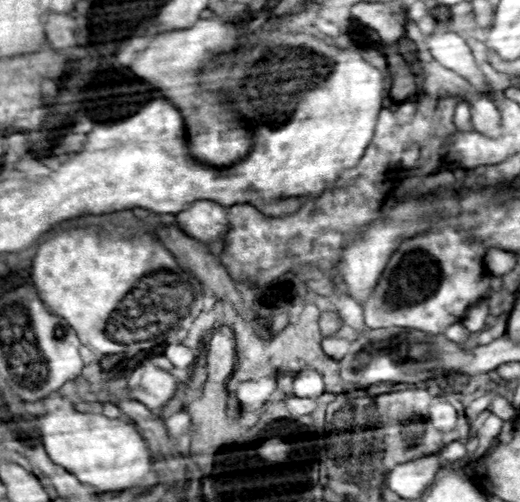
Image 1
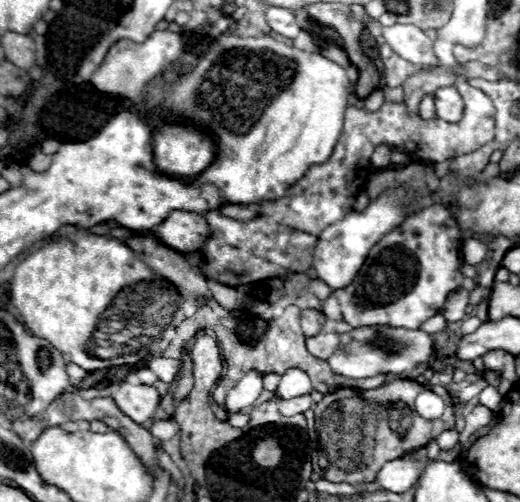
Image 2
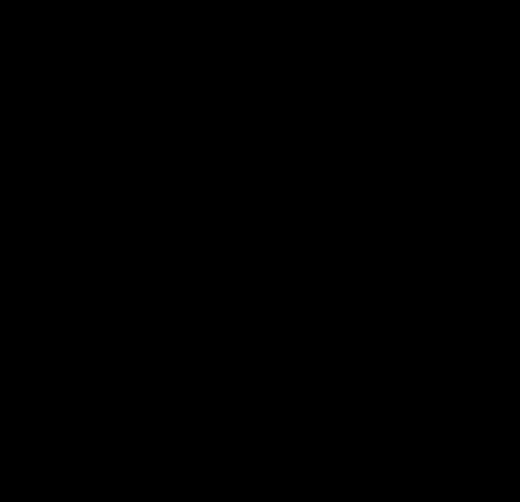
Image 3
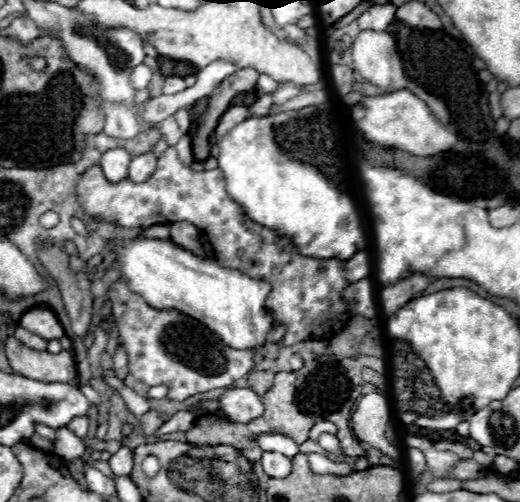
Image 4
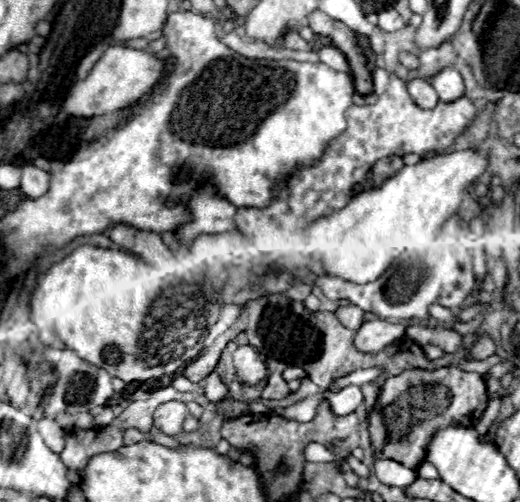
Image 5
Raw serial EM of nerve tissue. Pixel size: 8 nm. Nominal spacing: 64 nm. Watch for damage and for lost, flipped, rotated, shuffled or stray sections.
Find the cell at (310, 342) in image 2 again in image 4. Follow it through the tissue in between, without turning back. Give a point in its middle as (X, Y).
(241, 405)

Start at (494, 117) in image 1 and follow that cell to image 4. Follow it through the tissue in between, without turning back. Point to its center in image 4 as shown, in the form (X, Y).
(114, 162)

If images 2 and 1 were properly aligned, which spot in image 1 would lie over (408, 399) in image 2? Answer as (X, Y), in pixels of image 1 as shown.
(421, 404)

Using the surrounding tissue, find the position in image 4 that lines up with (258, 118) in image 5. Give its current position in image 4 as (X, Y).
(327, 167)

